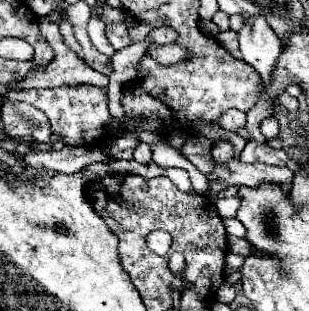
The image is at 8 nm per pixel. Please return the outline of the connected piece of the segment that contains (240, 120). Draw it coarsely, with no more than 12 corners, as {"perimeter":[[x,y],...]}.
{"perimeter":[[228,110],[220,118],[220,128],[236,132],[246,126],[246,114]]}

